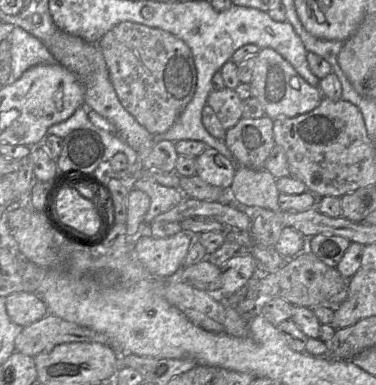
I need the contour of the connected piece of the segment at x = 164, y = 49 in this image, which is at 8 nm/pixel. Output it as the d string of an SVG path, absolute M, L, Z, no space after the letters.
M122 22L98 42L116 95L152 136L166 132L192 100L197 71L188 45L173 34L135 22Z

